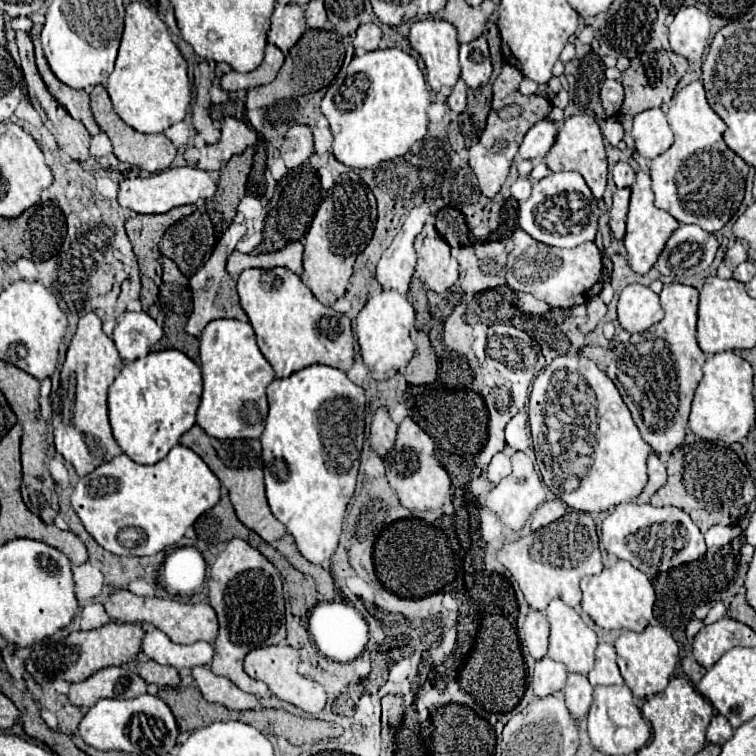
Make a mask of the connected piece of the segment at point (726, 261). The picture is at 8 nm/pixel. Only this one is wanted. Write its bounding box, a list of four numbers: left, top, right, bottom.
[717,240,747,278]

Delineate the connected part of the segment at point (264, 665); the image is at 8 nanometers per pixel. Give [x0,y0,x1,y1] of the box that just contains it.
[245,644,325,714]

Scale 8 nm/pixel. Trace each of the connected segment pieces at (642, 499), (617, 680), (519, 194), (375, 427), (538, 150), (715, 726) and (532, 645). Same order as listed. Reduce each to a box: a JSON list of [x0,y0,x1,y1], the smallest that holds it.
[[635,454,667,504],[589,644,623,686],[511,176,531,200],[369,408,397,458],[519,120,557,160],[707,714,733,746],[523,612,549,660]]

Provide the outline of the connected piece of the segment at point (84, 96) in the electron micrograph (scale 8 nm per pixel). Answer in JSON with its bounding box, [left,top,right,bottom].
[31,24,101,134]

